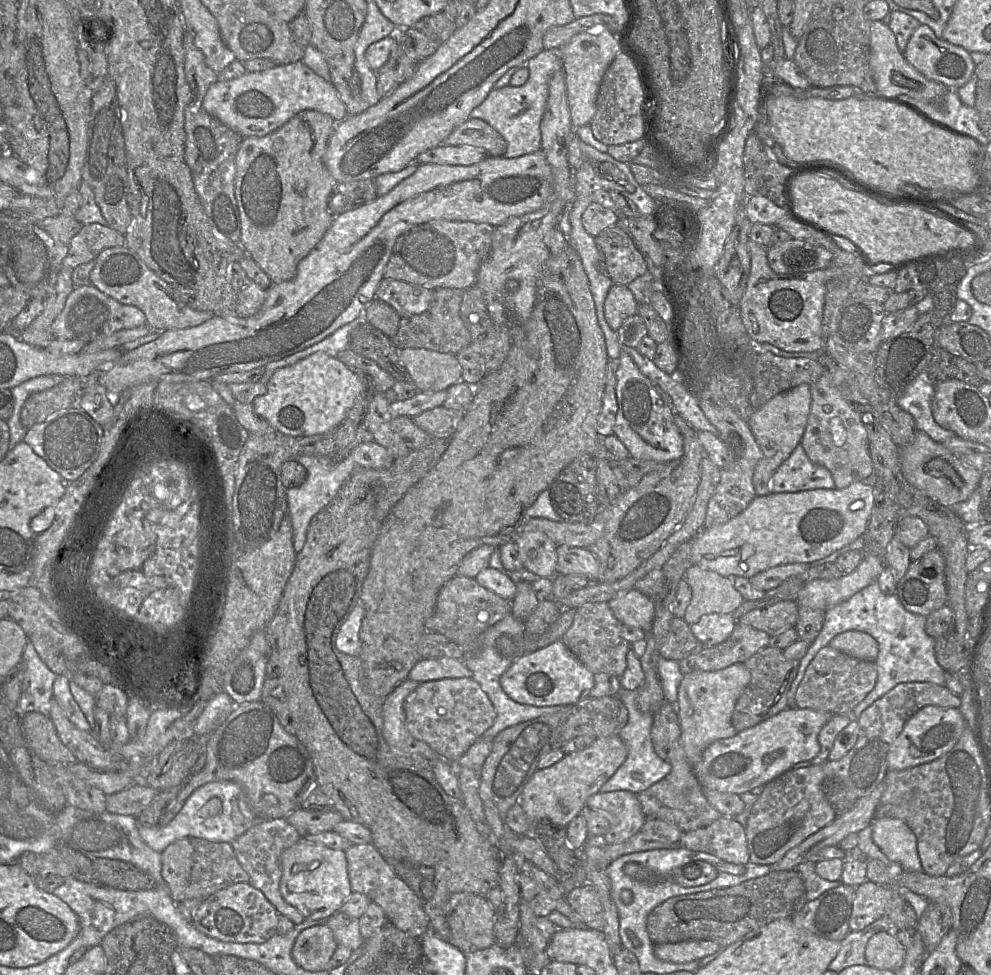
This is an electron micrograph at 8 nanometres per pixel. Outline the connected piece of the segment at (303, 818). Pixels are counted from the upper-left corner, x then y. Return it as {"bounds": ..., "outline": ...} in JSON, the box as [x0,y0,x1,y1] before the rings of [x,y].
{"bounds":[285,808,344,838],"outline":[[[297,808],[287,815],[285,820],[304,838],[310,835],[333,831],[336,824],[344,819],[337,811],[313,813]]]}

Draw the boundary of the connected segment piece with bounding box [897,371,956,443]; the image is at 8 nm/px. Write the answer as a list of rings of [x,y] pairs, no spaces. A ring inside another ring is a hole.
[[[926,371],[920,373],[897,400],[897,405],[911,414],[917,431],[926,433],[935,442],[943,442],[956,435],[941,427],[934,419],[931,409],[936,387]]]

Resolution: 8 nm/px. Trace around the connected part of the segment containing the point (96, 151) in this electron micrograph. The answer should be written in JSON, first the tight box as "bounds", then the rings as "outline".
{"bounds":[82,77,132,234],"outline":[[[96,77],[92,81],[92,108],[88,128],[88,150],[82,169],[82,178],[94,192],[107,226],[125,234],[132,214],[128,204],[128,170],[126,148],[122,131],[122,108],[114,81],[109,77]]]}

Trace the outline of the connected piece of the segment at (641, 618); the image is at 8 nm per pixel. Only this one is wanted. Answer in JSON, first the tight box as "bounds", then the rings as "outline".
{"bounds":[608,589,655,634],"outline":[[[632,589],[611,599],[608,605],[622,625],[641,628],[649,634],[655,617],[654,599]]]}

